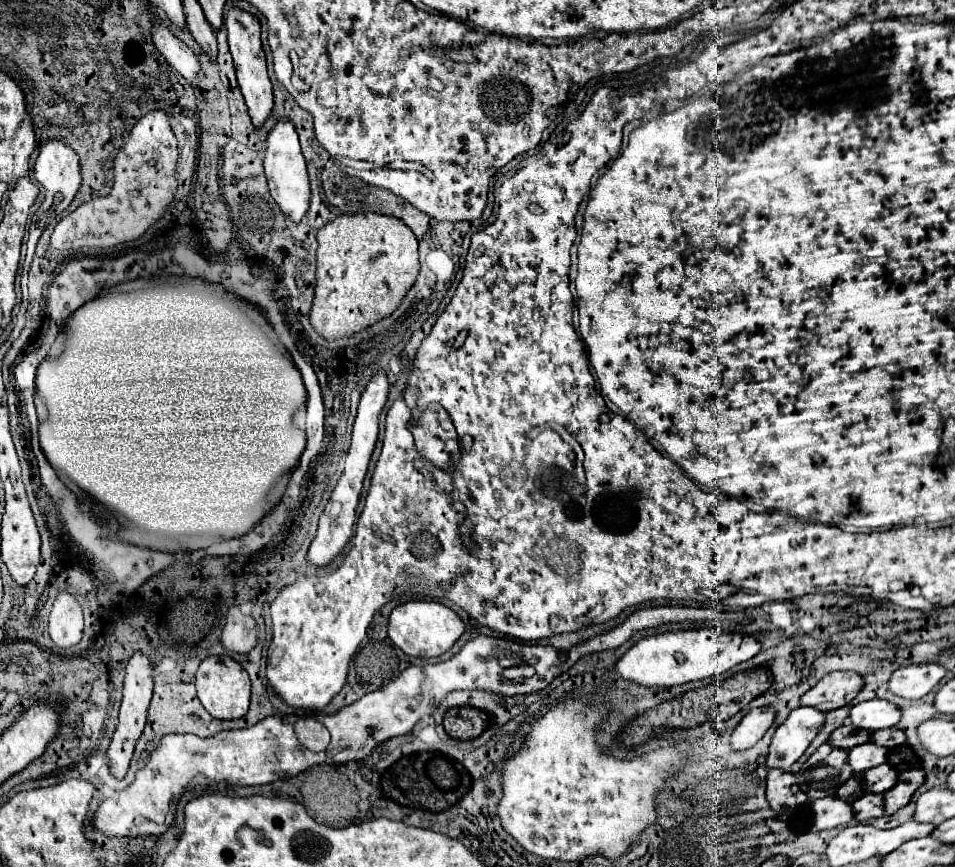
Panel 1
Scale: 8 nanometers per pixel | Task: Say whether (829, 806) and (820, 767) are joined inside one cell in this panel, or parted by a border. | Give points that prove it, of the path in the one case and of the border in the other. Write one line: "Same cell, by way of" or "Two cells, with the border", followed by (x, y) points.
Two cells, with the border (810, 802), (814, 802), (816, 799), (829, 797), (830, 795), (835, 795)

